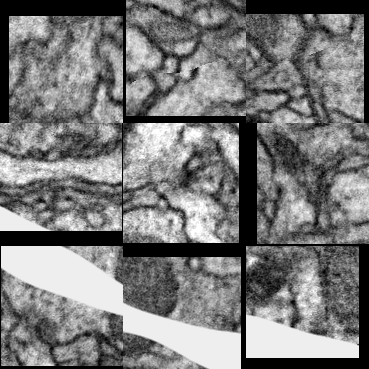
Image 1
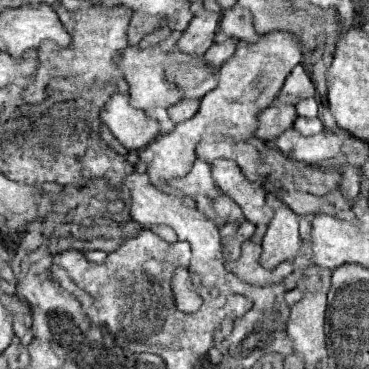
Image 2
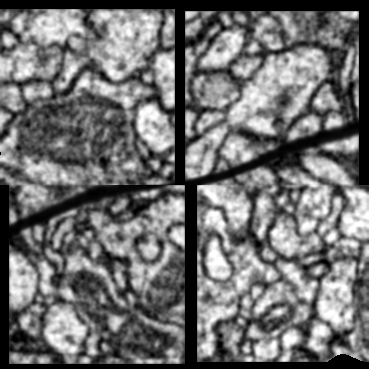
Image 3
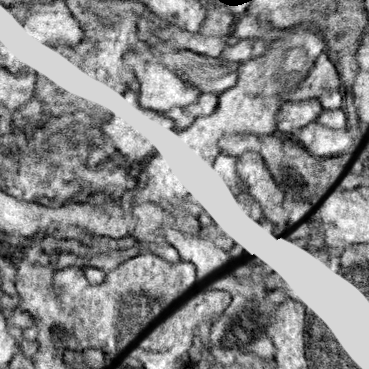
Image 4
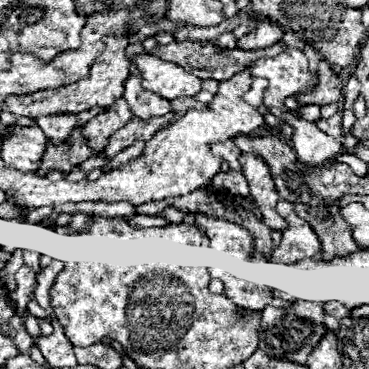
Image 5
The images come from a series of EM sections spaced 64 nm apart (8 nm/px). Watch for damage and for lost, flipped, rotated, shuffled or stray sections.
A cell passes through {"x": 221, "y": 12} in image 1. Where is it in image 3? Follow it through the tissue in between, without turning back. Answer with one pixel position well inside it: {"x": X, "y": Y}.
{"x": 245, "y": 68}

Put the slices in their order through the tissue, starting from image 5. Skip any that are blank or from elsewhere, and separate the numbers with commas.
5, 1, 4, 2, 3

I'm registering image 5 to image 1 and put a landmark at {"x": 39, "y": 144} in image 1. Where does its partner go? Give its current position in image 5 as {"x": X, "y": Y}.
{"x": 63, "y": 164}

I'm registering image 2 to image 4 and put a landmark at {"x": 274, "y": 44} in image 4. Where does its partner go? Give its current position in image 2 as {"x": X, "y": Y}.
{"x": 255, "y": 47}

